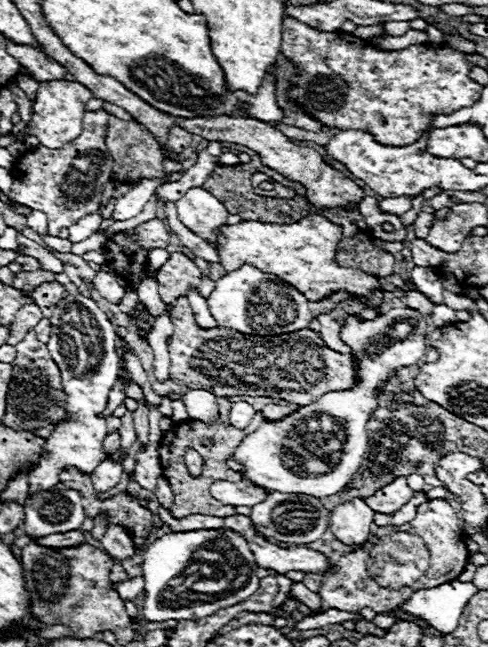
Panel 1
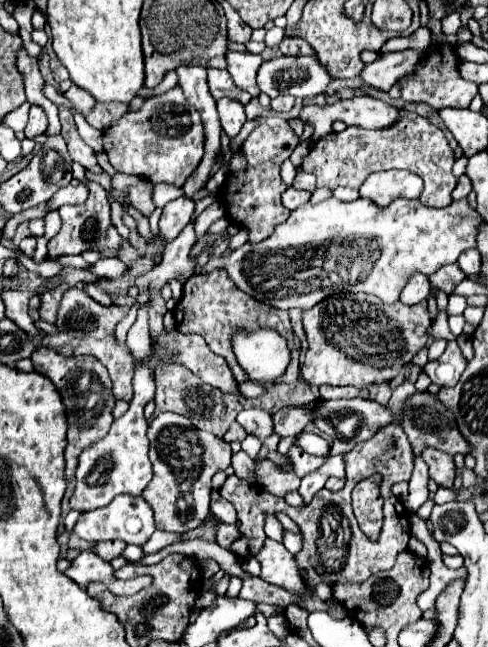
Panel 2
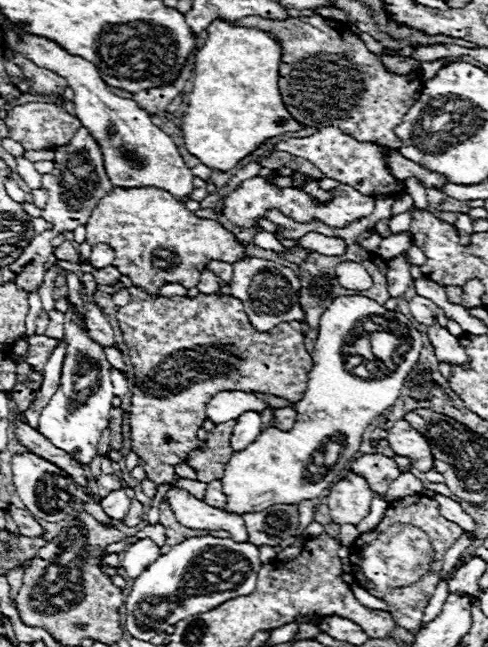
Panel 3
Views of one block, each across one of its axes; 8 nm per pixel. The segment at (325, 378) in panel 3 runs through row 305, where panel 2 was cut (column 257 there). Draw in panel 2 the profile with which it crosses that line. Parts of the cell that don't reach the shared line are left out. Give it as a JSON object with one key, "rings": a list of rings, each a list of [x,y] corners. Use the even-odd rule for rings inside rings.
{"rings":[[[270,328],[236,334],[232,348],[246,374],[258,382],[268,382],[284,374],[290,362],[286,340]]]}

